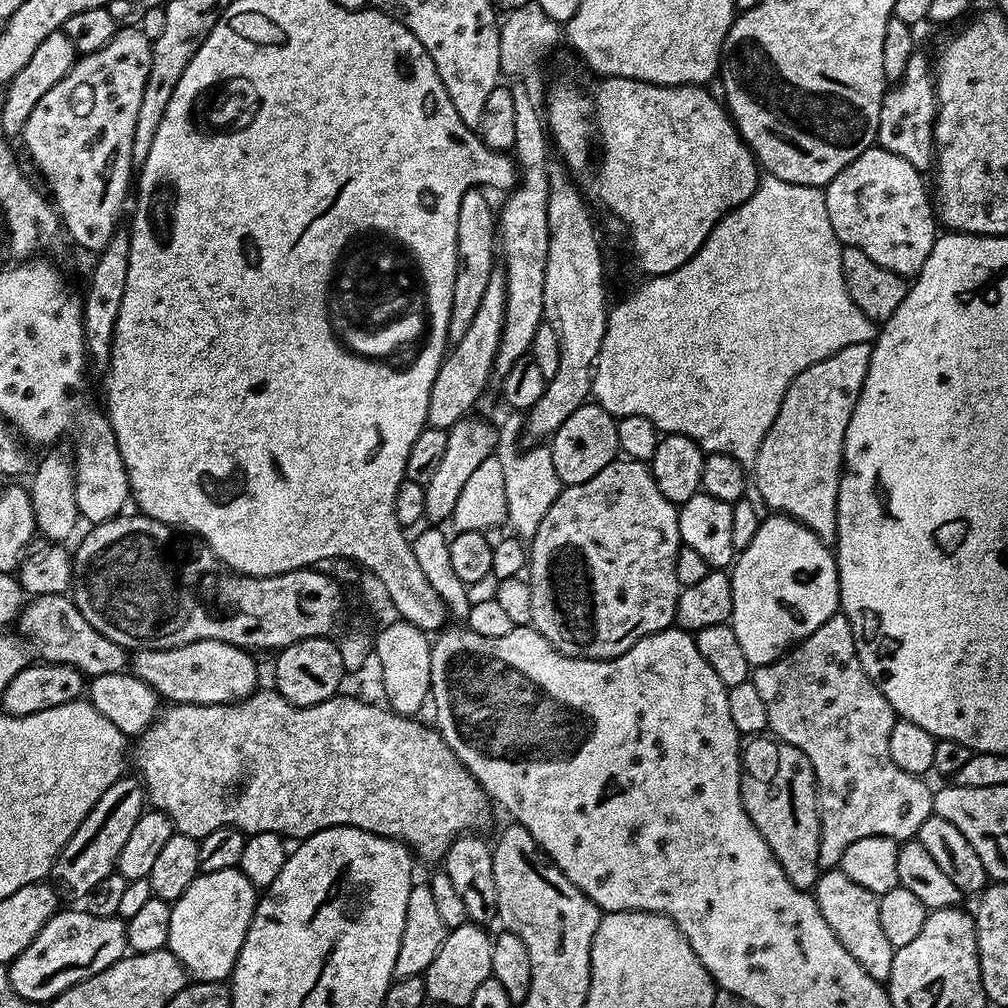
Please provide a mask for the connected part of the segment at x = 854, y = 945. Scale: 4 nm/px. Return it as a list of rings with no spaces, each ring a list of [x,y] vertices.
[[[838,870],[821,871],[816,880],[814,895],[818,902],[818,910],[822,910],[822,918],[826,918],[826,926],[834,930],[838,942],[850,950],[850,954],[870,974],[870,978],[887,982],[890,978],[890,966],[894,966],[896,949],[890,946],[886,934],[882,931],[882,922],[878,918],[879,896],[870,890],[858,886],[858,882],[846,878]]]

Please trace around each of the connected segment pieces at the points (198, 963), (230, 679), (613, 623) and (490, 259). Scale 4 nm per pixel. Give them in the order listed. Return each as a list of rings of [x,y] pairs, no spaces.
[[[233,867],[214,870],[213,873],[200,872],[179,898],[171,901],[170,934],[166,947],[174,954],[174,958],[178,958],[178,962],[182,962],[185,973],[193,981],[224,982],[231,977],[238,954],[242,950],[242,942],[246,940],[246,930],[250,928],[257,899],[258,890],[250,882],[250,878],[246,878],[239,867]]]
[[[199,640],[166,650],[139,649],[131,657],[130,671],[150,685],[157,696],[172,704],[233,704],[257,691],[256,660],[252,656],[255,655],[247,648],[217,640]]]
[[[627,458],[611,460],[606,467],[598,470],[598,474],[594,474],[594,478],[581,484],[561,487],[557,500],[550,506],[545,517],[538,522],[537,532],[530,539],[530,551],[527,553],[526,565],[528,584],[532,587],[531,627],[543,634],[557,650],[567,656],[581,656],[587,660],[613,660],[618,658],[618,654],[626,654],[626,650],[630,650],[630,646],[634,646],[634,642],[655,632],[673,627],[681,589],[678,574],[674,574],[674,566],[681,546],[677,505],[662,498],[662,490],[658,490],[649,465]]]
[[[479,187],[461,192],[458,202],[458,244],[456,246],[456,273],[454,274],[454,296],[450,302],[450,326],[448,339],[455,342],[470,330],[474,314],[478,314],[478,302],[486,294],[494,269],[498,264],[498,241],[496,238],[496,212],[488,201],[487,191]]]

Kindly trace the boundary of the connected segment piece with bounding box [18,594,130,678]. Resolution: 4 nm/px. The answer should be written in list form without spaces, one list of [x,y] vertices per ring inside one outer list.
[[[71,595],[37,596],[29,599],[18,617],[19,635],[33,649],[40,651],[39,659],[45,664],[69,664],[91,678],[102,674],[125,671],[129,653],[118,642],[110,642],[106,634],[98,634],[78,610]]]

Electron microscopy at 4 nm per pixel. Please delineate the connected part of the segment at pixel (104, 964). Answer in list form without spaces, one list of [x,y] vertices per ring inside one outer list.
[[[57,910],[32,942],[7,965],[10,986],[37,1006],[47,1005],[58,994],[94,974],[102,974],[129,951],[127,923],[117,915],[98,918],[79,910]]]

